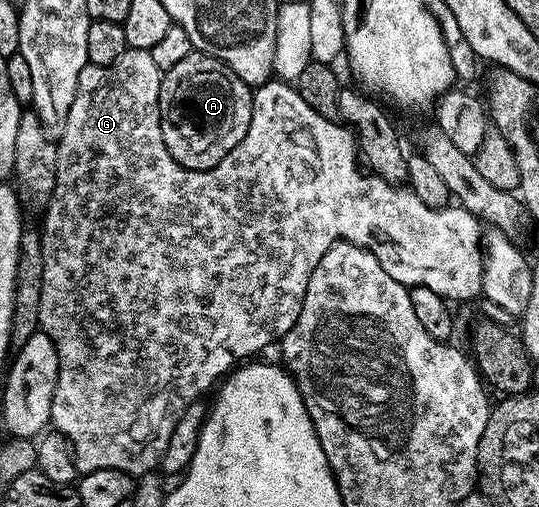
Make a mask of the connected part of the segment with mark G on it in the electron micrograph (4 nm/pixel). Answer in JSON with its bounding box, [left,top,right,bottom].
[38,48,483,476]

